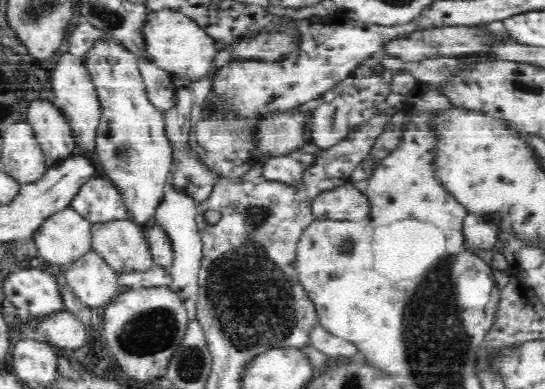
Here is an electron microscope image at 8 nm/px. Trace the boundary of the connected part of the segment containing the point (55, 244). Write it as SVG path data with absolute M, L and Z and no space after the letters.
M71 206L53 213L32 239L41 257L49 263L63 265L61 270L85 255L91 243L92 223Z

